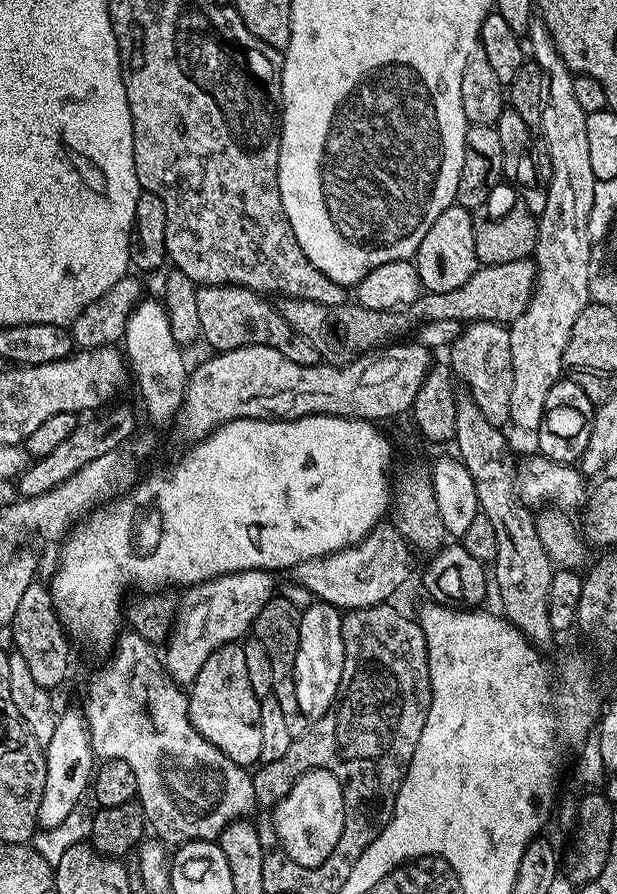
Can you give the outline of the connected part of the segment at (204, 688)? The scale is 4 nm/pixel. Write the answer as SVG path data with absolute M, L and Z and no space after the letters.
M243 643L223 644L214 650L206 662L202 662L202 670L198 670L198 678L194 678L186 695L188 720L198 735L230 762L249 766L248 764L255 765L259 761L262 750L261 697L256 696L250 687Z

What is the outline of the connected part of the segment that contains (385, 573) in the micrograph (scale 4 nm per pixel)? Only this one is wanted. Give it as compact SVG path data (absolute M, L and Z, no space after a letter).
M377 527L353 547L296 565L294 580L310 590L317 601L341 610L373 608L375 604L391 601L391 596L407 582L408 563L414 556L395 527L384 527Z

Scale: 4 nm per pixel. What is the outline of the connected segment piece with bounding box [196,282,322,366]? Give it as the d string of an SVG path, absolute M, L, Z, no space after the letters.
M221 282L197 287L196 294L201 337L203 343L212 347L213 353L238 350L242 346L270 346L278 350L278 354L290 358L290 362L298 362L302 366L321 363L320 351L309 340L302 338L302 334L294 331L271 299L254 289Z

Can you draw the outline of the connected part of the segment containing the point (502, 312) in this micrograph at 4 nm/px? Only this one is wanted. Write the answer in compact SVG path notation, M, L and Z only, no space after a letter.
M531 259L502 262L480 266L464 285L449 293L421 295L415 311L420 311L425 321L454 319L459 322L490 320L500 325L511 325L528 309L536 290L536 265Z

